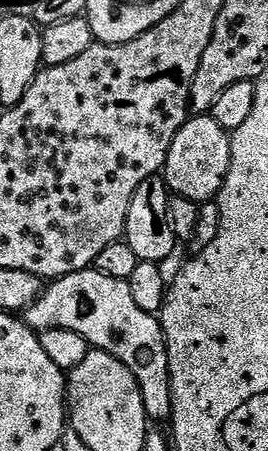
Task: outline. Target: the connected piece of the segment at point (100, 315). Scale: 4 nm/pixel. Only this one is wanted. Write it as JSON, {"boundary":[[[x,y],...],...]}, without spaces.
{"boundary":[[[90,267],[66,277],[58,277],[50,285],[53,286],[50,289],[48,286],[40,299],[25,310],[25,324],[34,331],[55,327],[76,331],[89,341],[92,348],[115,355],[115,359],[119,359],[119,363],[123,363],[131,375],[135,375],[150,422],[168,422],[173,415],[173,396],[167,343],[160,320],[135,303],[128,281],[111,279],[111,275],[103,275],[96,267]]]}

